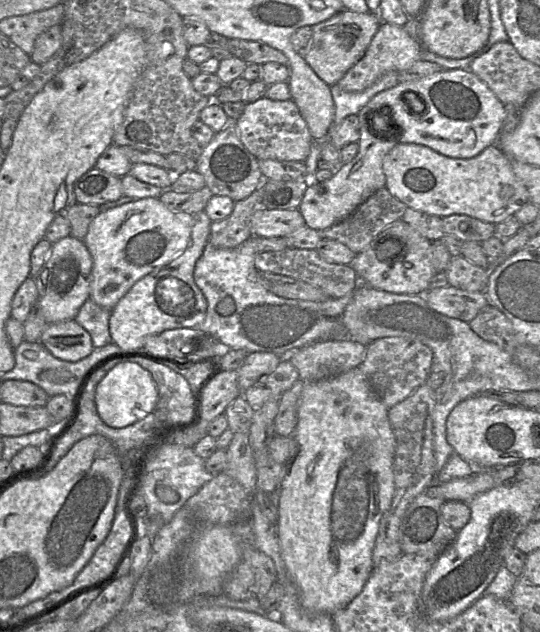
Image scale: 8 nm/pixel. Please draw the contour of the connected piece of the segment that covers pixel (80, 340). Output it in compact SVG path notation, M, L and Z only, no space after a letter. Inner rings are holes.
M75 319L48 324L40 343L54 357L67 362L80 361L94 349L89 333Z

